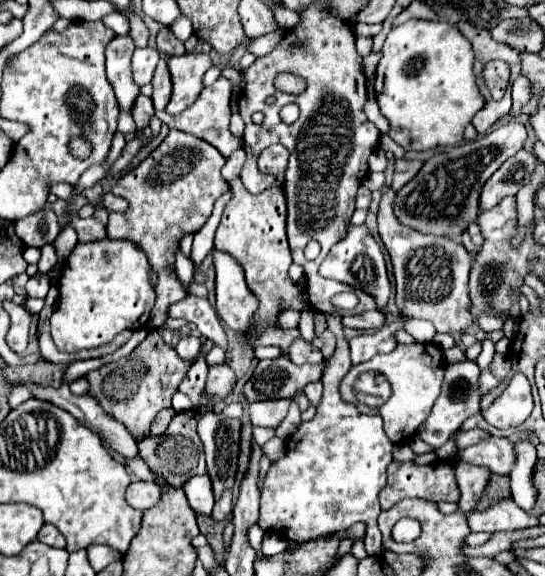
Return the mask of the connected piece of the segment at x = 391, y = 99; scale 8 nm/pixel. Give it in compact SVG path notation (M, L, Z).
M409 20L401 26L393 26L377 66L377 102L381 114L391 122L389 136L403 150L431 150L435 146L455 146L463 140L463 130L471 122L473 114L483 108L483 98L473 76L473 50L469 40L447 22L427 22L427 20Z

